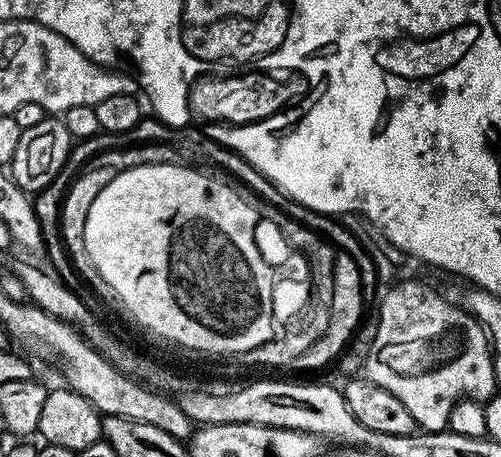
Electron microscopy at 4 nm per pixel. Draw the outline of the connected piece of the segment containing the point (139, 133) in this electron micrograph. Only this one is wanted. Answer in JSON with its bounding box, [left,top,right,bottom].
[34,116,169,316]

